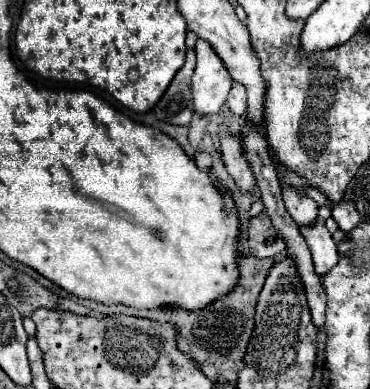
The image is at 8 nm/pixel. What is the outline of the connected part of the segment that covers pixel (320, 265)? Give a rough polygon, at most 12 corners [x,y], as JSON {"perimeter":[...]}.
{"perimeter":[[320,207],[320,223],[302,227],[322,277],[338,263],[338,251],[326,229],[330,207]]}

